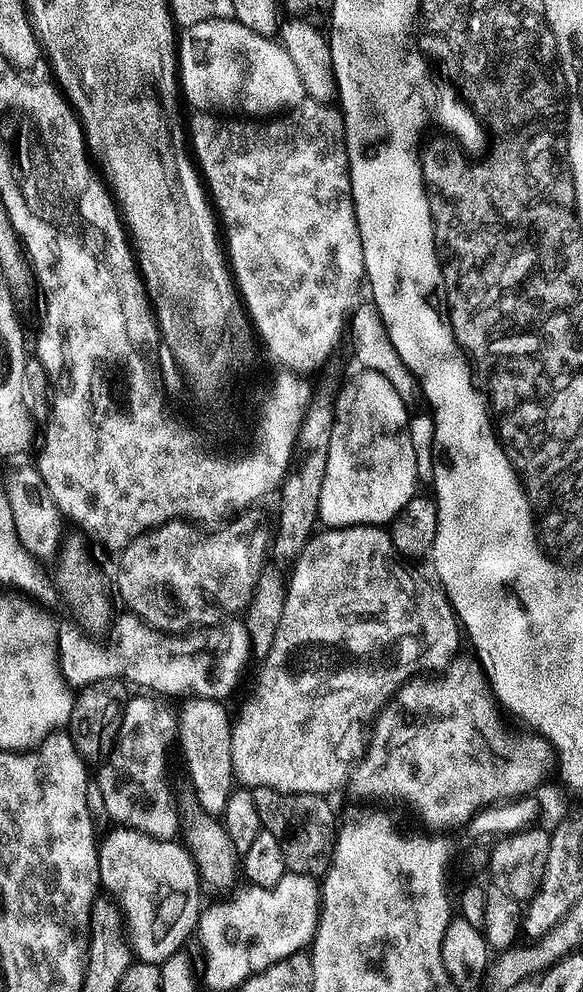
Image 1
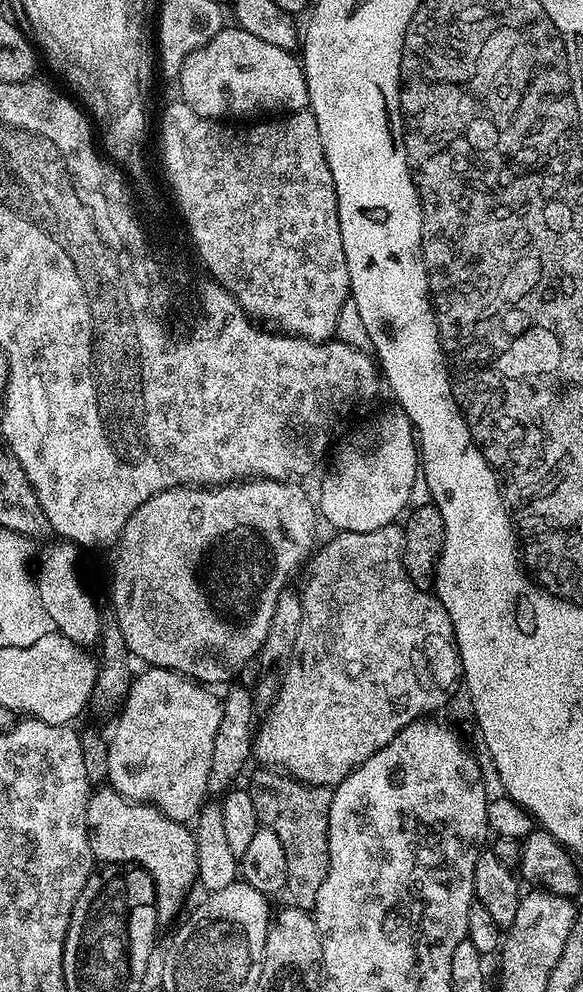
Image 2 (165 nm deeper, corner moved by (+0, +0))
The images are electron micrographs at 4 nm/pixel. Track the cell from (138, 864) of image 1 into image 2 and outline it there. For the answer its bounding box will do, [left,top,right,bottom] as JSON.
[88,786,197,924]

